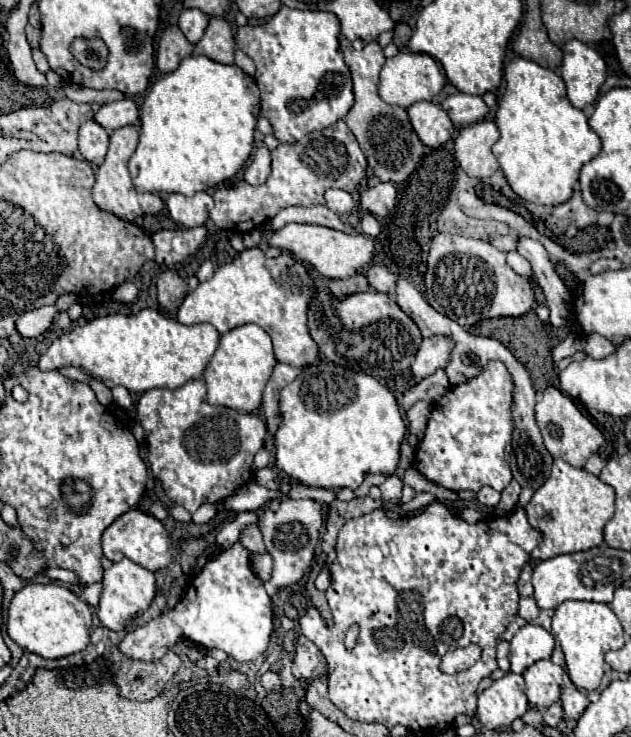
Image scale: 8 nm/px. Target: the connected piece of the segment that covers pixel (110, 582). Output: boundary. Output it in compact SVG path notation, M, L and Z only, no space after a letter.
M128 558L114 562L110 568L104 570L104 578L102 578L102 596L100 596L100 604L98 604L98 618L100 618L102 626L106 626L114 632L124 630L124 626L134 616L140 616L142 612L148 610L148 606L154 600L154 594L156 594L156 580L150 570L142 568L140 564L136 564Z

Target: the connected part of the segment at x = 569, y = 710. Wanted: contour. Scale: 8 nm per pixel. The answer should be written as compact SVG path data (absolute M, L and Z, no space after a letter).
M562 688L562 706L564 706L564 718L566 720L578 720L582 712L588 708L586 692L578 688Z

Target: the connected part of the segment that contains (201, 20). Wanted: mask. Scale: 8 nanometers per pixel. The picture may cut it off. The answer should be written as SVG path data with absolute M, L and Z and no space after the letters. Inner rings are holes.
M196 8L184 10L180 14L180 18L178 18L178 26L180 26L182 34L186 36L186 40L196 44L202 38L206 26L208 26L208 18L206 18L206 14L202 10L196 10Z

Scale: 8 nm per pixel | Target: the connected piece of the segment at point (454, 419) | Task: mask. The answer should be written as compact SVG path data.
M502 362L488 364L474 380L452 386L446 396L434 404L412 466L430 482L454 492L478 492L482 486L502 492L512 480L508 464L512 440L510 404L512 380Z

